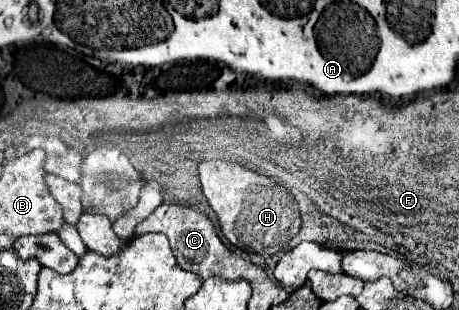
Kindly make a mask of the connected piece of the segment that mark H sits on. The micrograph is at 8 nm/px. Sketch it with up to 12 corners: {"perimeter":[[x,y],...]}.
{"perimeter":[[231,161],[199,165],[221,231],[283,253],[301,229],[291,191]]}

